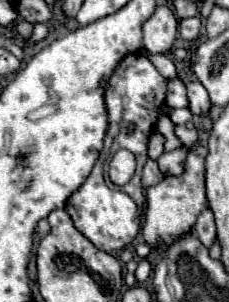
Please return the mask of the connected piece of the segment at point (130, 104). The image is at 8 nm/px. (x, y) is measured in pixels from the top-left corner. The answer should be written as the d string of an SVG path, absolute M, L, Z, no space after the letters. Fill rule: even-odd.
M131 53L127 55L117 69L113 71L113 75L107 81L107 89L105 89L105 101L117 103L123 107L123 121L121 121L121 131L115 137L111 149L129 149L131 153L135 153L137 157L137 173L135 179L131 181L131 185L141 185L141 169L147 161L147 139L151 129L155 127L157 119L159 119L159 105L165 99L165 87L167 87L167 79L161 77L161 73L151 65L151 61L147 61L147 57L143 57L141 53ZM129 125L135 127L133 133L129 133Z

